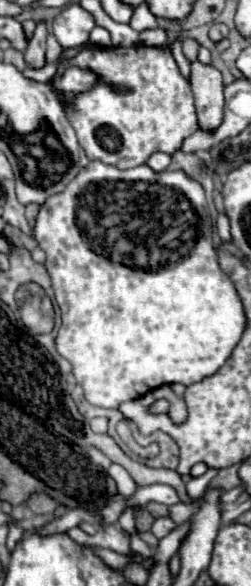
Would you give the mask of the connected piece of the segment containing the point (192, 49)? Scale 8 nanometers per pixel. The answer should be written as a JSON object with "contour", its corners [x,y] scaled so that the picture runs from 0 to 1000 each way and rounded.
{"contour":[[[741,65],[725,72],[725,89],[733,89],[733,96],[741,96],[749,106],[773,106],[781,102],[781,92],[789,92],[789,72],[765,68],[765,65]]]}

